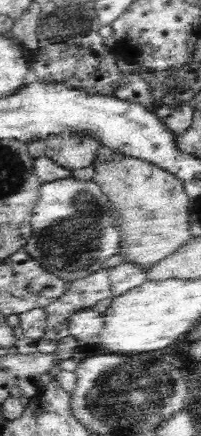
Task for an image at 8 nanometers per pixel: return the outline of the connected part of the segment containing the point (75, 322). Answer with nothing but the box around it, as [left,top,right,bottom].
[68,308,105,346]

